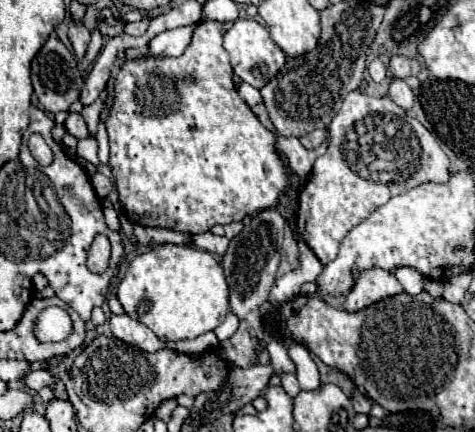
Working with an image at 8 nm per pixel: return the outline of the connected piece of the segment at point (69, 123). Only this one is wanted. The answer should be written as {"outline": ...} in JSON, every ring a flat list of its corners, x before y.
{"outline":[[69,114,67,120,65,120,65,128,67,128,67,132,69,132,71,136,75,136,77,140,89,136,89,128,87,128,87,124,85,124,85,120,83,120,81,114]]}

